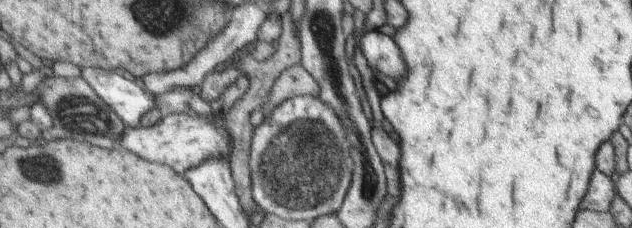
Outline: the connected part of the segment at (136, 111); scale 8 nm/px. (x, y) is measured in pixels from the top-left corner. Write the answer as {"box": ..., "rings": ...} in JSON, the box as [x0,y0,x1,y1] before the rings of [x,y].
{"box":[80,66,157,126],"rings":[[[80,66],[80,75],[86,79],[94,88],[94,91],[124,120],[127,126],[140,126],[142,116],[150,109],[157,107],[155,97],[144,88],[137,78],[136,81],[130,81],[114,73],[113,70],[100,69],[97,66]]]}

